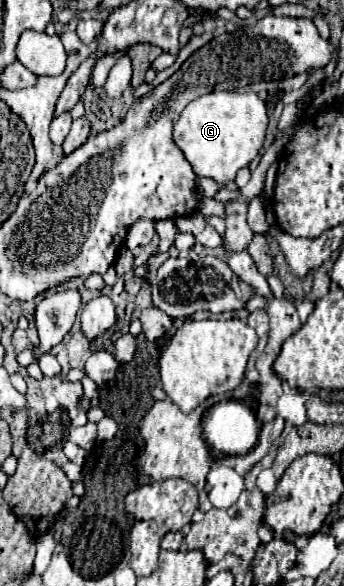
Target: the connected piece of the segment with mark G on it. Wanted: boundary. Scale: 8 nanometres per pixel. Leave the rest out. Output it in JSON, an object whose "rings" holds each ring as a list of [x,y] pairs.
{"rings":[[[212,91],[186,105],[174,125],[174,141],[198,177],[212,177],[218,183],[230,183],[234,181],[236,171],[248,167],[262,149],[266,127],[266,103],[256,93]]]}

